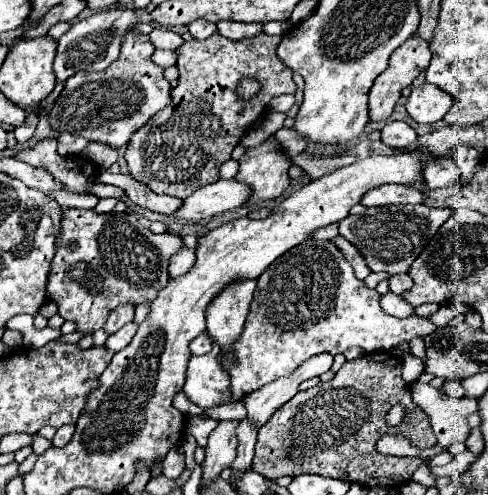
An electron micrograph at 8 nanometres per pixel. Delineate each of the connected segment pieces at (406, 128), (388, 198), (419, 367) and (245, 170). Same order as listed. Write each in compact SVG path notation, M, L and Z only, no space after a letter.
M389 122L381 130L381 142L391 148L407 148L415 142L417 134L407 122Z
M383 184L365 192L361 204L369 208L369 206L389 206L389 204L421 204L423 200L425 196L415 188L401 184Z
M409 354L402 359L402 378L407 384L415 382L424 371L424 364L421 359Z
M271 134L261 146L249 148L241 156L235 180L253 188L253 200L249 200L249 204L261 204L263 200L273 200L287 190L291 182L287 174L289 166L289 154L279 148Z

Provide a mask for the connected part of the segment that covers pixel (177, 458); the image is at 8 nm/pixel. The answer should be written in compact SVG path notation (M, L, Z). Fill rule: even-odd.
M181 446L171 448L167 452L167 456L163 458L163 476L177 478L183 470L185 470L185 454L183 454L183 448Z

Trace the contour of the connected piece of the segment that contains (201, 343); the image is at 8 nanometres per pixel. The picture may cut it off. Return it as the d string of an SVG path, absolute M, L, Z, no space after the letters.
M207 334L193 338L189 344L189 352L191 352L191 356L201 356L201 354L211 352L211 338Z

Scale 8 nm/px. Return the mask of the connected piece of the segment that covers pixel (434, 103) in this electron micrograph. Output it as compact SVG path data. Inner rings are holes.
M425 82L417 88L413 88L405 108L407 108L407 114L411 116L413 122L417 122L417 124L435 124L435 122L443 120L451 102L453 100L445 90Z

